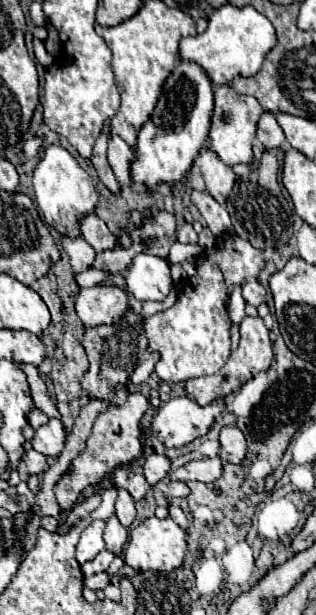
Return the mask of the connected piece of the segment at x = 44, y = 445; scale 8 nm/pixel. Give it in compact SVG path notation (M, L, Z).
M53 418L49 420L49 424L41 426L31 440L33 448L47 458L59 458L63 452L63 442L65 442L63 424L61 420L53 420Z

